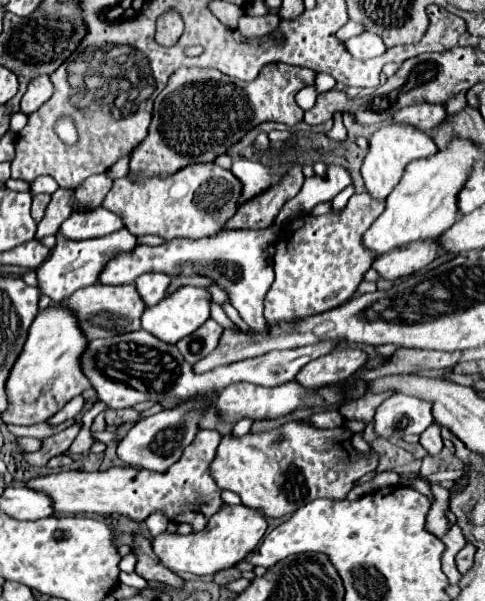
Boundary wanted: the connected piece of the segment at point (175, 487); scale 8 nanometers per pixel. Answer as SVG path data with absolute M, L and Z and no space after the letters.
M200 429L196 439L184 449L182 457L164 473L138 469L138 467L110 467L102 473L100 471L96 471L96 473L64 471L64 473L54 473L54 475L46 475L46 477L36 477L28 483L28 487L48 493L56 505L56 513L98 513L98 515L106 515L106 517L126 517L132 521L146 521L148 515L158 511L168 521L178 523L178 525L186 523L192 527L192 533L198 533L198 531L206 529L208 519L224 507L224 501L220 497L222 489L216 485L216 481L210 475L210 463L214 461L218 443L220 443L218 431Z

